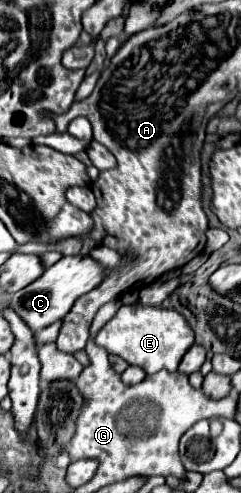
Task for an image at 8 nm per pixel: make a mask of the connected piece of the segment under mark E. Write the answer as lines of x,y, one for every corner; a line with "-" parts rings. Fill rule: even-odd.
123,305
117,313
99,329
95,343
107,353
125,359
129,365
141,367
147,375
161,369
173,373
185,351
193,345
193,331
189,329
183,315
163,307
143,307
143,305

